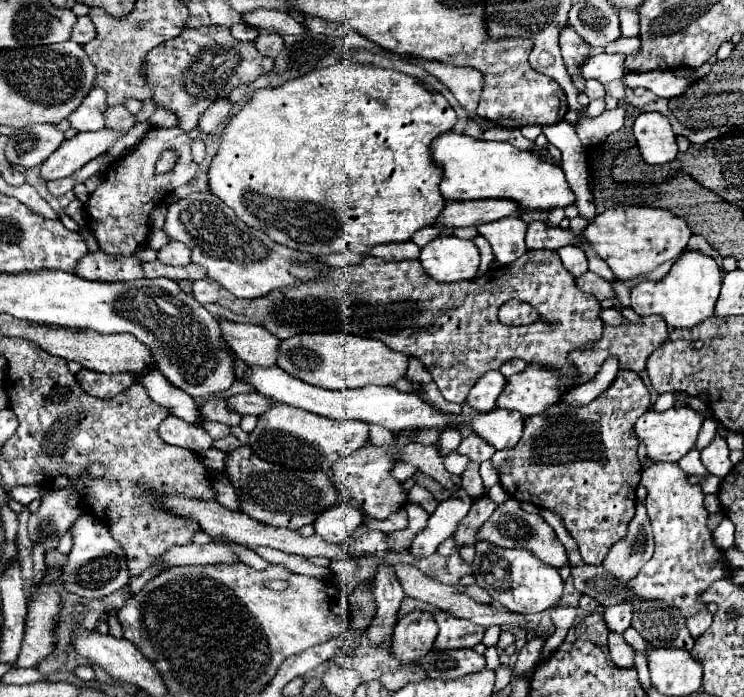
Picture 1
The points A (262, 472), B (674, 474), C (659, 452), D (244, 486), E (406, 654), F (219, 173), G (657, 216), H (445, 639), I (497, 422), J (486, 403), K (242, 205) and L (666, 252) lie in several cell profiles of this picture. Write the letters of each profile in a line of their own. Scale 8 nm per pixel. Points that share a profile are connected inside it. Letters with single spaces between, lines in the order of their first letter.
A D
B
C
E
F K
G L
H
I
J

